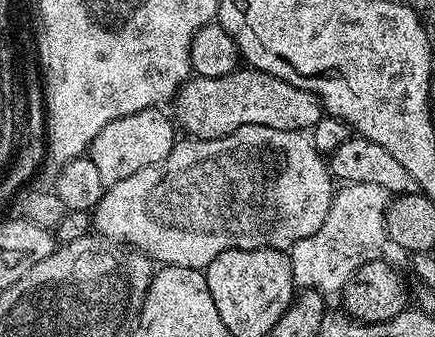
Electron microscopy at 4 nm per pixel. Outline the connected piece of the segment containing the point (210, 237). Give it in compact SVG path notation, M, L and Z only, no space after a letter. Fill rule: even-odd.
M241 126L241 130L233 130L233 134L212 140L180 139L173 146L173 150L169 150L169 154L165 158L161 158L161 162L157 162L153 166L145 166L141 170L137 170L137 174L129 174L129 178L121 178L121 182L110 185L104 191L103 197L95 203L93 228L103 239L128 248L137 248L139 251L147 253L152 261L158 262L160 265L172 264L173 266L205 270L209 266L209 262L213 262L213 258L217 258L217 254L225 254L225 250L257 250L258 248L289 250L294 244L301 242L301 238L309 238L309 234L313 234L313 230L317 230L317 226L321 226L321 222L325 222L325 214L329 214L329 206L333 202L336 191L328 161L315 149L307 132L282 132L273 130L269 126ZM263 148L283 148L283 169L280 172L274 172L263 161Z

